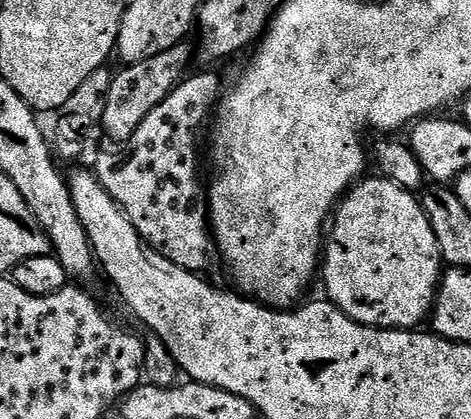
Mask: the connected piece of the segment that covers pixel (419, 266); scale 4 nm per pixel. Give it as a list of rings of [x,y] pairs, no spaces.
[[[364,178],[359,181],[341,199],[338,207],[335,209],[334,215],[330,220],[330,231],[326,236],[326,243],[322,248],[322,276],[324,272],[324,288],[327,299],[333,304],[337,304],[341,310],[350,317],[354,322],[365,324],[371,328],[398,328],[401,330],[416,330],[421,327],[420,324],[429,319],[432,306],[436,302],[436,290],[440,286],[440,278],[442,275],[442,261],[440,258],[440,247],[438,246],[438,238],[434,238],[434,230],[430,226],[430,218],[424,213],[423,203],[413,193],[407,192],[402,186],[398,186],[394,182],[383,178],[375,178],[376,180],[368,180]]]

